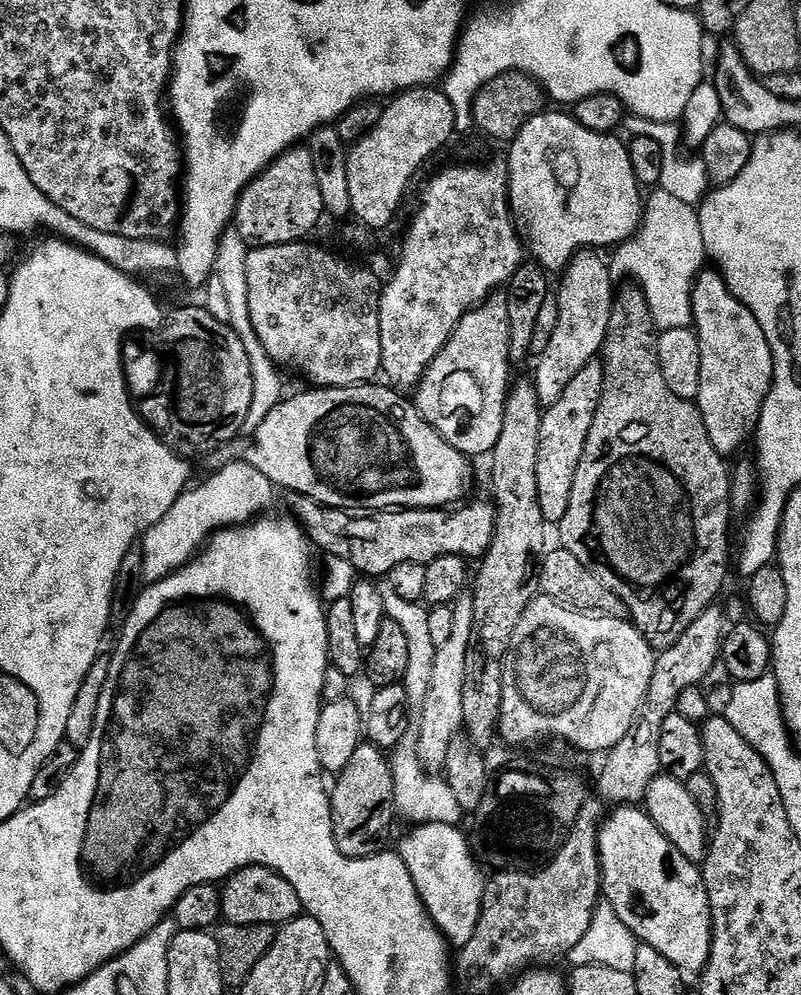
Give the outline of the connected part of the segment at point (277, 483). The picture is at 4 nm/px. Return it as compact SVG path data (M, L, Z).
M274 406L274 410L266 414L263 422L255 425L253 432L256 433L253 434L243 456L246 463L254 466L254 470L266 474L266 478L277 489L284 488L283 490L288 492L297 492L300 496L316 500L316 476L308 462L307 439L306 436L298 436L298 428L292 426L290 406Z

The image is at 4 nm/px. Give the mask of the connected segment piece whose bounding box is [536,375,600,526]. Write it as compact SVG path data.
M585 375L582 382L577 379L566 386L562 398L558 402L547 405L543 413L540 427L540 441L538 442L538 506L542 506L542 514L549 524L559 526L562 518L566 518L566 510L570 510L570 490L574 490L574 474L578 474L578 462L582 462L582 450L586 450L586 438L590 438L590 426L594 426L594 418L600 401L599 391L588 392L588 388L595 389L598 384L592 376Z

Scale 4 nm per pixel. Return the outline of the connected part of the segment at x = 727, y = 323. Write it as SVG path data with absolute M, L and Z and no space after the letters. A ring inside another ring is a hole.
M705 270L696 279L696 285L692 288L692 322L696 335L700 337L702 350L702 382L695 403L700 409L714 450L719 456L731 458L747 440L749 443L753 439L762 406L768 391L772 389L772 348L766 342L766 334L762 334L762 326L758 326L758 318L750 314L743 302L734 298L728 283L716 270Z

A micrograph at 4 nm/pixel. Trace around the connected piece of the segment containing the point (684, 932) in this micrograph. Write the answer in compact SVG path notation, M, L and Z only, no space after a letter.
M620 806L613 812L598 828L600 883L607 907L641 945L658 950L685 974L703 973L712 949L712 906L701 869L665 838L647 811Z

